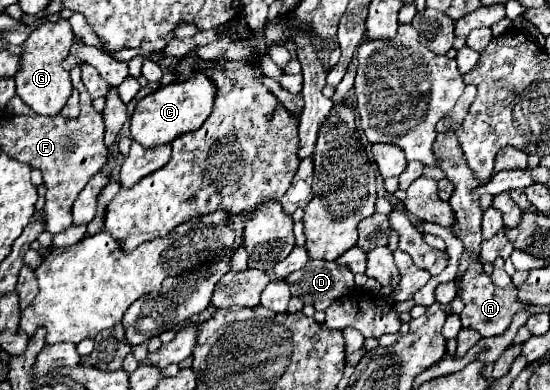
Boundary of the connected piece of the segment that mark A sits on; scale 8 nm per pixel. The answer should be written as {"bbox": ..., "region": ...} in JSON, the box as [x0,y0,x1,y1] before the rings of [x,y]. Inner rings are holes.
{"bbox":[461,262,531,336],"region":[[[475,262],[475,264],[471,264],[469,268],[467,268],[467,272],[463,274],[463,294],[461,294],[461,298],[463,298],[463,302],[465,302],[465,308],[463,308],[463,312],[461,312],[461,316],[463,316],[463,326],[465,328],[473,328],[473,330],[477,330],[481,336],[501,336],[507,328],[509,328],[509,324],[511,324],[511,318],[517,314],[517,312],[521,312],[521,310],[527,310],[527,308],[531,308],[531,304],[529,302],[521,302],[519,298],[517,298],[517,286],[507,286],[507,288],[497,288],[493,282],[491,282],[491,278],[483,272],[483,266],[479,264],[479,262]]]}

